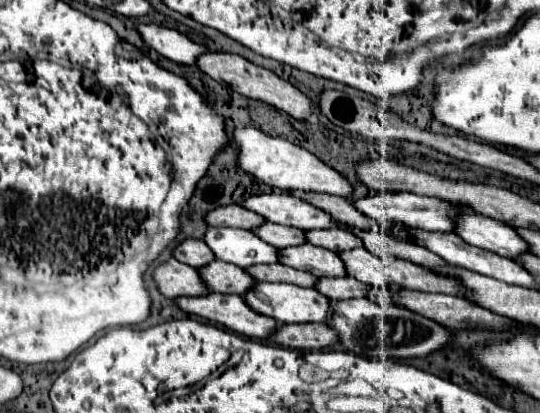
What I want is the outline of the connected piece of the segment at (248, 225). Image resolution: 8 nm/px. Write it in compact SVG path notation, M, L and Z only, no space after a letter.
M223 206L219 210L213 210L213 214L209 214L205 220L209 226L231 226L231 228L245 228L245 230L259 228L267 222L261 214L247 210L243 206Z

